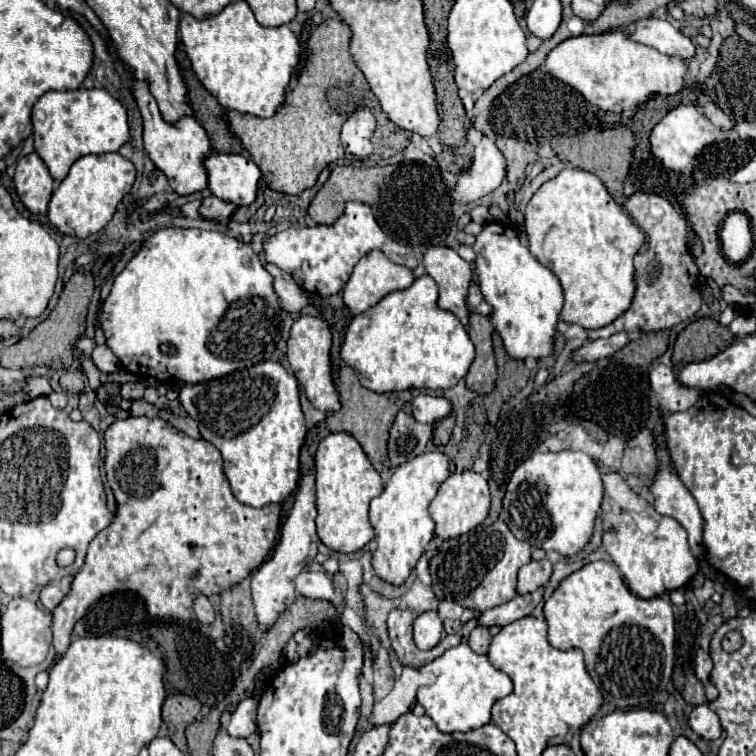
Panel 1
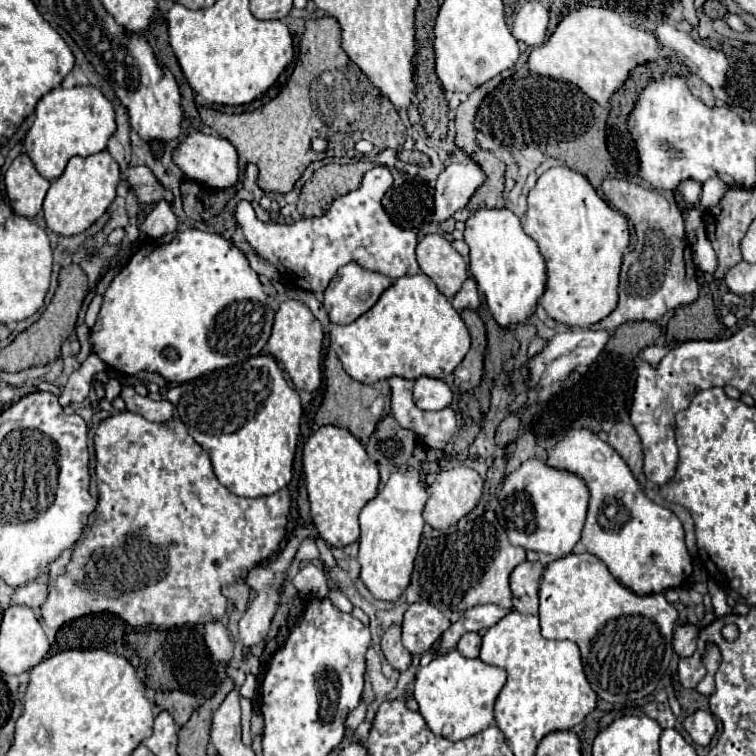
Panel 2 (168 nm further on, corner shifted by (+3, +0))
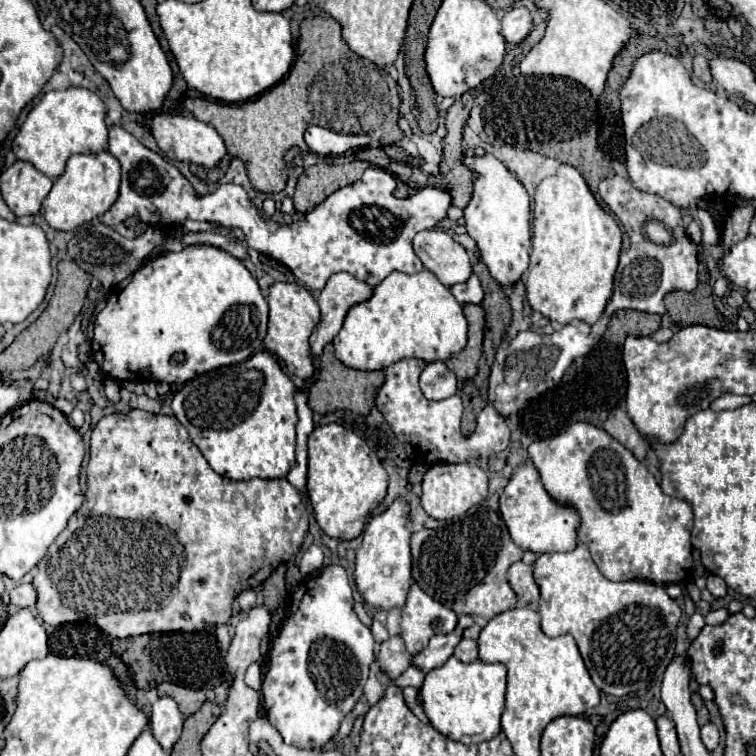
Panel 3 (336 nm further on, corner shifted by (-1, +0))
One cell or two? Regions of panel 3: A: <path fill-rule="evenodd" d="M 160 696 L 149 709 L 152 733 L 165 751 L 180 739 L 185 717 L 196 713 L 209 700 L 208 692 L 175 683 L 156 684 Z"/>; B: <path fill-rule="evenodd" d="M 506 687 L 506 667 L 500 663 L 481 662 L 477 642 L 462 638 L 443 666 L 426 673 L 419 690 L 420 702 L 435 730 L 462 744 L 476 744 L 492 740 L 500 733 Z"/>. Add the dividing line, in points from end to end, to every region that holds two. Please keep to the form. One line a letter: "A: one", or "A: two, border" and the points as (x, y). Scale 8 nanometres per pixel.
A: two, border (160, 697), (162, 695), (171, 697), (179, 711), (185, 716)
B: two, border (453, 656), (466, 663), (478, 659)

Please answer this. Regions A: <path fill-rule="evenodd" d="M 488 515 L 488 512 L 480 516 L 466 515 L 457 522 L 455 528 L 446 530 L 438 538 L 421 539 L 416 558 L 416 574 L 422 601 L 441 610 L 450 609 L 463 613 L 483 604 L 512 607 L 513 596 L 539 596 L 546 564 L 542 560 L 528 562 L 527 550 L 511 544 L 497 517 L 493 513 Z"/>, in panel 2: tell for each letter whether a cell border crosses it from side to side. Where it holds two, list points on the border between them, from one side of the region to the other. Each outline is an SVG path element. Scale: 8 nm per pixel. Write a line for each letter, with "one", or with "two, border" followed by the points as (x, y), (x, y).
A: two, border (526, 561), (522, 561), (510, 573), (508, 581), (513, 595)

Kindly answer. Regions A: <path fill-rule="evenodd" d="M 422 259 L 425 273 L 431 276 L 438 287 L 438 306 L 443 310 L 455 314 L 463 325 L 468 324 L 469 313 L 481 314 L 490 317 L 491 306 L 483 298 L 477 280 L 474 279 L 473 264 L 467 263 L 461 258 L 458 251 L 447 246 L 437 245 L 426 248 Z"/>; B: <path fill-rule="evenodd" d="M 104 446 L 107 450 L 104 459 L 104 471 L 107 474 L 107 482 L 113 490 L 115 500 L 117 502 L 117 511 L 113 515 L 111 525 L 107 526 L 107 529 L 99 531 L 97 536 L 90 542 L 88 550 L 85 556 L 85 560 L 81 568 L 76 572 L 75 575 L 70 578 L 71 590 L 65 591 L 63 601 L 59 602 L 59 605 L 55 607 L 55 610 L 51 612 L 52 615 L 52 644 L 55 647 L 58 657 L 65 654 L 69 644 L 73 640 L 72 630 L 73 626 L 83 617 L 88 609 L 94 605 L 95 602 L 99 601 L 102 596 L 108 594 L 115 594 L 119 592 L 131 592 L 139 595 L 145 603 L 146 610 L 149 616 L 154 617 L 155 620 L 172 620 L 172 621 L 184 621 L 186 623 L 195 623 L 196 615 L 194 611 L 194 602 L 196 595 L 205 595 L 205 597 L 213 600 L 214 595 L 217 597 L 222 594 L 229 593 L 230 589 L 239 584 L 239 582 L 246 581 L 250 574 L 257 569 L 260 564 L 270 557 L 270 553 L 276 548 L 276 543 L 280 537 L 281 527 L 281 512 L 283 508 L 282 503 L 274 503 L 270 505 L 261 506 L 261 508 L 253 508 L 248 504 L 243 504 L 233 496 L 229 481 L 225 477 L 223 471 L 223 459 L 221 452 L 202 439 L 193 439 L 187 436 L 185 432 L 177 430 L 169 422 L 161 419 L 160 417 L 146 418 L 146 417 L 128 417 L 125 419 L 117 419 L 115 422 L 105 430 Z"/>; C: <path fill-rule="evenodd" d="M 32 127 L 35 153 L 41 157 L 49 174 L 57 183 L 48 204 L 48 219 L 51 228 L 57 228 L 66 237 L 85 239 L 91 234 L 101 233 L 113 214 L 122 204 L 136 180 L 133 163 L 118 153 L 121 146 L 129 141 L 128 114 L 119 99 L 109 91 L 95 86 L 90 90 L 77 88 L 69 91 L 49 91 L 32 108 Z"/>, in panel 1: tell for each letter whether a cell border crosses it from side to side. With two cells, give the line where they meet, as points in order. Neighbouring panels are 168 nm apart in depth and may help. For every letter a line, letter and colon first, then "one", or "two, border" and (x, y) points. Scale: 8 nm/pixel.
A: two, border (473, 278), (469, 282), (465, 298), (466, 306), (470, 312)
B: one
C: two, border (117, 152), (91, 153), (79, 157), (70, 166), (65, 177), (57, 183)

